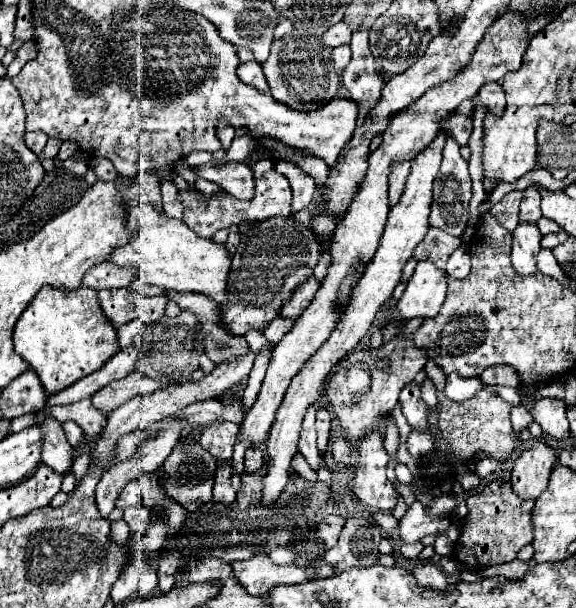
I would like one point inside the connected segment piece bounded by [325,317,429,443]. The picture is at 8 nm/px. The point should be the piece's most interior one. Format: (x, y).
(359, 408)

